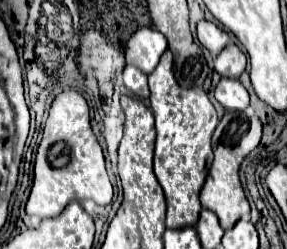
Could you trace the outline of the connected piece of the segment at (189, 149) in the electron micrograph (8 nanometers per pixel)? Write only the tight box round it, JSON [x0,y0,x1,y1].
[149,51,219,227]

